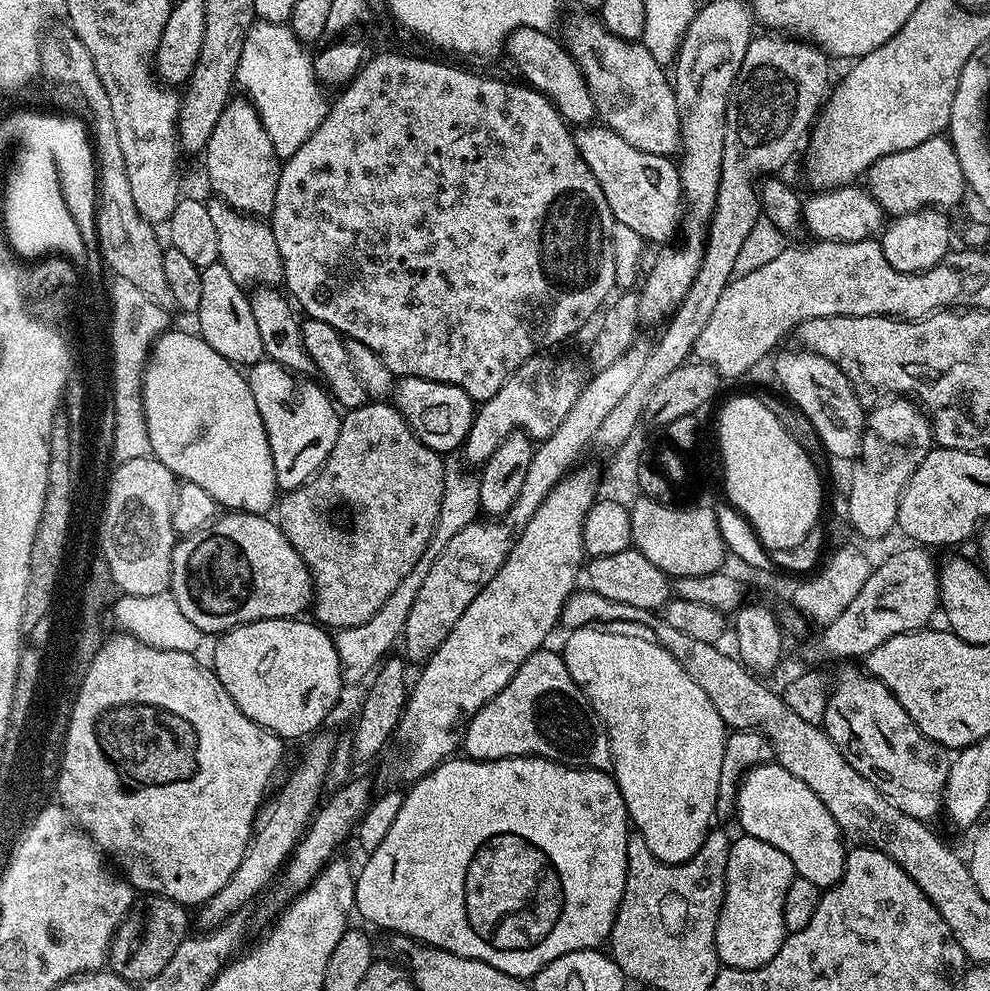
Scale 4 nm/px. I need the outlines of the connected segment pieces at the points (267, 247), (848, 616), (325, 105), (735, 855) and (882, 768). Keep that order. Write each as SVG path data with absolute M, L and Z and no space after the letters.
M219 198L209 199L207 206L210 210L210 223L214 225L214 234L218 238L218 263L226 266L230 278L234 278L234 282L241 286L253 282L260 286L283 285L282 254L278 254L278 238L274 238L271 223L267 219L242 213Z
M907 547L871 569L866 586L854 594L854 602L850 602L838 618L823 625L821 632L824 633L805 646L806 659L818 660L821 656L834 656L840 660L846 656L863 658L870 654L870 650L882 646L886 638L894 638L894 634L917 632L919 628L929 627L930 618L939 609L938 564L932 561L927 547Z
M265 20L253 23L242 46L236 84L244 87L243 95L258 110L262 126L266 126L266 134L270 134L270 142L281 158L296 153L298 146L318 130L330 107L329 97L324 97L320 89L313 53L300 43L288 24Z
M743 834L737 837L728 851L724 901L716 927L716 953L723 967L749 972L770 962L782 946L786 935L782 906L786 890L790 890L790 882L796 877L796 867L782 850L774 850L770 842Z
M848 668L841 674L840 681L837 684L835 681L834 687L828 693L828 705L826 706L826 714L824 715L822 727L828 733L828 737L834 742L834 746L838 746L838 750L844 755L846 762L850 762L850 766L854 766L854 770L858 770L858 774L862 774L862 778L870 781L891 804L898 806L898 810L902 810L914 818L925 822L929 821L931 820L930 818L943 809L946 778L949 777L949 766L951 764L949 751L941 747L940 744L934 743L932 739L926 738L922 734L922 730L918 730L918 726L910 718L910 714L906 714L906 710L902 710L902 702L898 702L898 698L894 698L894 694L882 681L874 679L873 676L868 675L867 671L859 671L855 672L854 669Z

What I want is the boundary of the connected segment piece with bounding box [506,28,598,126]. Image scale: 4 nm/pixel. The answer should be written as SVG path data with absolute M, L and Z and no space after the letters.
M515 28L506 41L506 56L516 63L523 79L536 91L551 100L561 116L572 126L588 126L597 119L596 99L588 88L582 70L574 62L567 47L552 37L551 31L543 32L533 28Z

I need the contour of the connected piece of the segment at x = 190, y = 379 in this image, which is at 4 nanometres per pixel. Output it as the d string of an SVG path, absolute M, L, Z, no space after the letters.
M163 332L148 354L142 382L142 402L146 430L150 434L152 455L181 481L189 480L206 490L224 510L271 513L278 500L274 458L262 426L262 414L250 394L245 373L214 350L199 335L188 332Z

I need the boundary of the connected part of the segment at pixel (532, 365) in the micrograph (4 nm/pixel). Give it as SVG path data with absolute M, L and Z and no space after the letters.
M537 354L530 357L494 394L494 398L483 401L477 407L476 417L468 431L468 438L462 445L462 453L475 466L483 466L498 450L504 439L512 432L527 432L533 441L541 442L554 434L559 424L566 418L567 412L586 383L586 373L580 369L576 360L568 356L544 356Z

